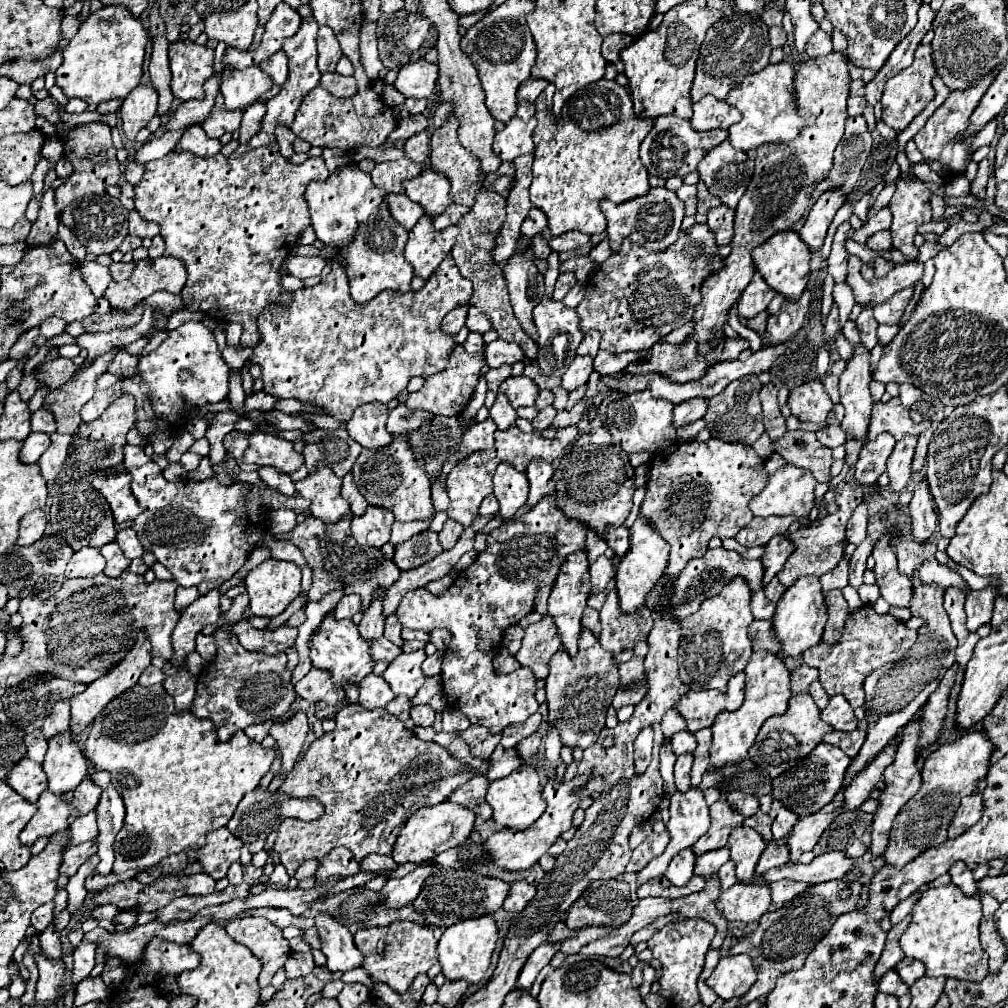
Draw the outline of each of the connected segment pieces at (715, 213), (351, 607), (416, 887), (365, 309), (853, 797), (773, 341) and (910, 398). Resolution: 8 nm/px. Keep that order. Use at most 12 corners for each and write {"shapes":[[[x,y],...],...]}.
{"shapes":[[[719,205],[707,213],[717,245],[733,239],[735,211]],[[345,595],[333,617],[345,619],[359,611],[359,597]],[[419,865],[379,891],[387,907],[407,905],[419,895],[435,867]],[[445,257],[421,291],[321,283],[269,303],[265,393],[349,421],[447,367],[471,281]],[[901,737],[867,763],[845,791],[843,811],[855,811],[871,797],[893,763]],[[811,297],[783,303],[769,315],[761,349],[785,343],[801,329]],[[911,383],[899,385],[899,399],[905,407],[911,407],[921,391]]]}

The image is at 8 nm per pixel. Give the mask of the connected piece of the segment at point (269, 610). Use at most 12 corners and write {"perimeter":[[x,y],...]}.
{"perimeter":[[293,561],[245,577],[253,615],[279,615],[301,591]]}

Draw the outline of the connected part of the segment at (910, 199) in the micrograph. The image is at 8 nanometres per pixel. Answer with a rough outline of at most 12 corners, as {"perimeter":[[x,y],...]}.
{"perimeter":[[899,175],[889,211],[891,243],[917,259],[917,229],[931,221],[931,189]]}

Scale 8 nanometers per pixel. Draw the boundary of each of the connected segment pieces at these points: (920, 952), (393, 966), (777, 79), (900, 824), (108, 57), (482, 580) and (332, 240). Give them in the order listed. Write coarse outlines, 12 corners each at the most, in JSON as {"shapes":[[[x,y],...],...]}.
{"shapes":[[[953,883],[921,893],[901,935],[929,977],[979,981],[981,903]],[[411,921],[353,937],[371,979],[405,993],[437,963],[435,931]],[[769,63],[727,95],[743,119],[739,151],[791,141],[797,115],[791,63]],[[981,731],[925,759],[891,827],[885,865],[947,841],[961,799],[987,775]],[[125,7],[89,15],[55,85],[99,105],[141,81],[147,31]],[[554,492],[487,535],[407,629],[445,627],[449,707],[499,733],[537,711],[535,675],[497,675],[503,629],[531,613],[585,527]],[[347,165],[305,199],[317,239],[351,243],[385,191]]]}

